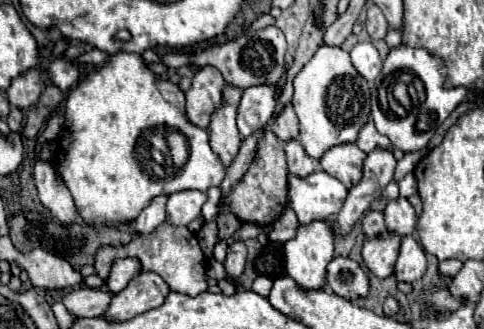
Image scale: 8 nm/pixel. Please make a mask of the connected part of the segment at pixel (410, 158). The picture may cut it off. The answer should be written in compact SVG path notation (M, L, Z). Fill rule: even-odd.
M423 150L423 152L409 152L403 156L403 160L397 162L397 168L395 168L395 174L393 174L393 180L399 182L407 172L411 172L415 168L415 164L421 160L421 156L425 156L429 150Z

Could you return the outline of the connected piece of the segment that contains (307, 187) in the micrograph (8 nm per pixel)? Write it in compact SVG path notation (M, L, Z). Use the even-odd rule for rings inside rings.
M313 172L311 176L307 176L307 180L289 176L289 208L297 214L301 226L311 224L315 220L333 218L341 210L345 198L347 198L347 188L327 172Z

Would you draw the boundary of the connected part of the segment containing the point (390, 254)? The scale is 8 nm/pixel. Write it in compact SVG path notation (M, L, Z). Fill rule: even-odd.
M383 234L375 238L367 238L363 244L363 262L365 266L377 276L377 278L387 278L393 274L395 260L399 254L399 236L395 234Z

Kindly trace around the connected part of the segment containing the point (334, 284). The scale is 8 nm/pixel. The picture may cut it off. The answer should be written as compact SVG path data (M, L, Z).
M333 258L333 262L327 266L329 276L327 276L327 286L337 294L347 300L357 298L357 296L367 296L369 282L363 272L363 268L351 260L351 258Z

